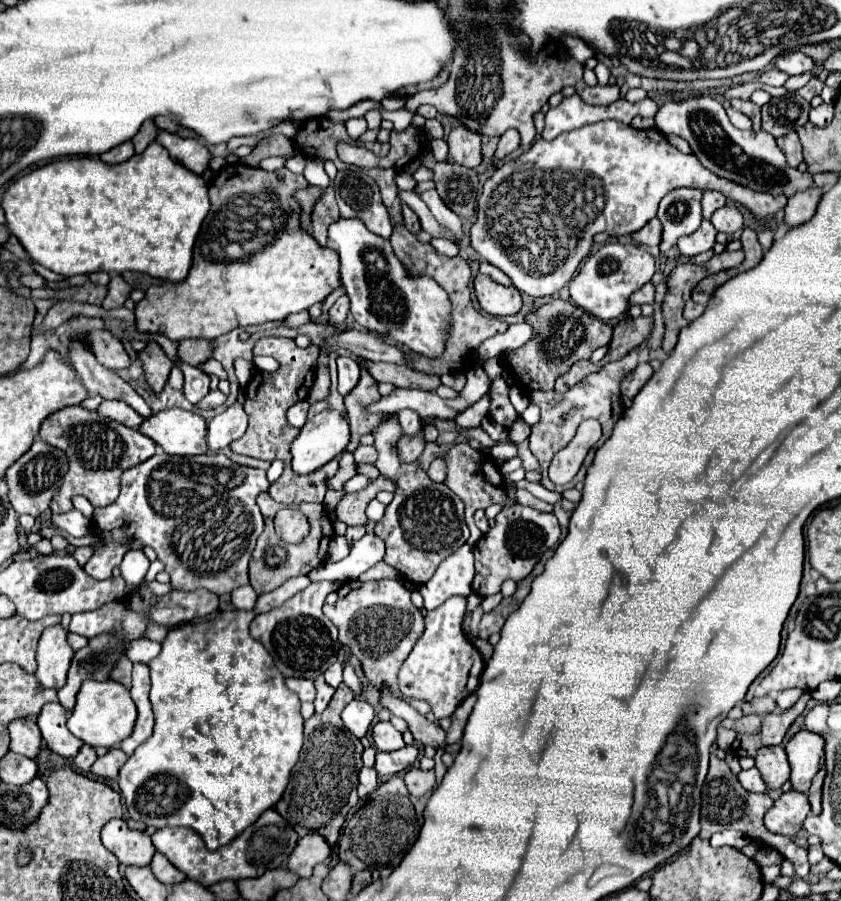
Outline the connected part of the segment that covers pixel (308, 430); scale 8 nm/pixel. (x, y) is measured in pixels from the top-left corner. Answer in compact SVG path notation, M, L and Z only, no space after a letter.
M326 409L318 415L314 415L310 421L306 421L306 425L300 429L300 435L294 439L292 443L292 469L298 475L308 475L316 469L320 469L322 465L326 465L328 461L332 461L334 457L338 457L346 445L350 443L350 427L348 421L334 409Z

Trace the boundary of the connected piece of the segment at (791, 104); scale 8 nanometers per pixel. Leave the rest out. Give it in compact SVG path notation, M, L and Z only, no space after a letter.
M798 93L772 97L762 105L762 129L774 137L782 137L802 127L808 121L808 113L810 103Z

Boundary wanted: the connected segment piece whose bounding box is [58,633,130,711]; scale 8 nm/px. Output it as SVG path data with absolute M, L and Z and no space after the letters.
M102 633L98 637L92 637L86 647L78 649L72 657L68 681L62 689L58 689L58 699L62 707L68 711L74 709L76 693L86 679L108 681L110 671L120 661L120 657L124 657L128 643L130 641L126 641L118 633Z

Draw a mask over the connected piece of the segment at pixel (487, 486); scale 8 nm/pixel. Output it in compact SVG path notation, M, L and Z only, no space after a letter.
M468 443L452 445L450 449L442 451L438 457L446 461L446 481L444 481L444 483L446 483L446 485L464 501L464 505L466 505L466 523L468 523L470 530L470 537L467 543L474 547L483 536L482 532L476 526L474 519L472 519L474 511L476 511L476 509L486 509L486 507L490 507L490 505L494 505L494 503L500 503L502 507L510 507L510 505L516 505L516 499L508 497L506 487L504 487L504 479L502 479L502 475L500 475L500 471L498 471L496 465L494 465L494 469L492 469L492 471L494 471L494 481L488 481L486 471L484 471L486 455L484 455L482 451L472 449Z

